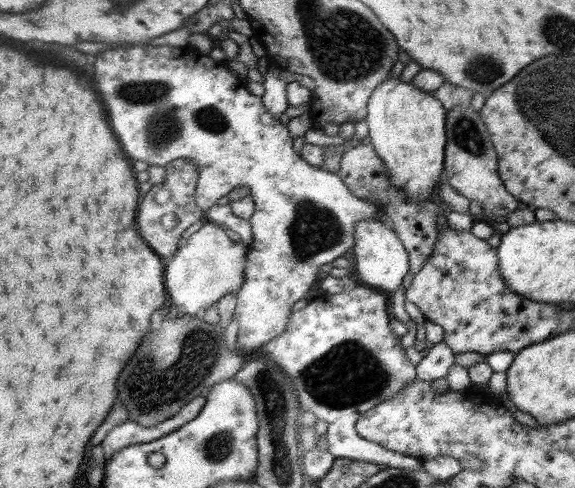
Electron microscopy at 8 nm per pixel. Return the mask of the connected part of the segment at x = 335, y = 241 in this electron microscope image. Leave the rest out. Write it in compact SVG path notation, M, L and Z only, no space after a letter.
M135 46L99 54L93 72L109 124L133 160L163 167L178 158L193 160L199 168L195 203L203 212L235 188L247 187L251 191L255 209L248 221L254 242L246 248L245 282L236 293L234 311L238 324L236 346L241 352L260 348L286 329L293 304L311 290L320 267L353 249L353 233L358 222L378 219L389 222L377 202L357 198L337 174L311 166L301 157L293 149L285 119L277 119L265 110L261 97L247 89L247 80L228 70L227 60L215 61L190 47Z

